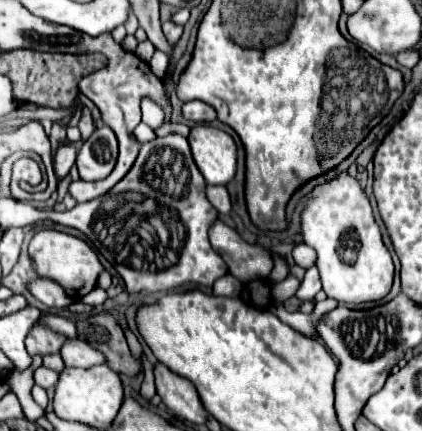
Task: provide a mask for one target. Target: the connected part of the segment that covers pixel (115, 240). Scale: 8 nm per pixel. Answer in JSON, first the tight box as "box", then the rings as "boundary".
{"box":[45,133,227,293],"boundary":[[[169,133],[167,137],[153,139],[141,145],[139,157],[133,163],[131,171],[103,197],[97,197],[89,203],[87,201],[79,203],[71,211],[63,211],[63,213],[47,211],[45,217],[55,223],[83,231],[87,239],[93,243],[93,247],[123,277],[127,291],[167,293],[187,283],[195,283],[199,287],[211,287],[219,277],[227,273],[225,261],[213,251],[207,237],[211,223],[217,219],[217,211],[205,197],[205,179],[191,157],[187,139],[179,133]]]}

